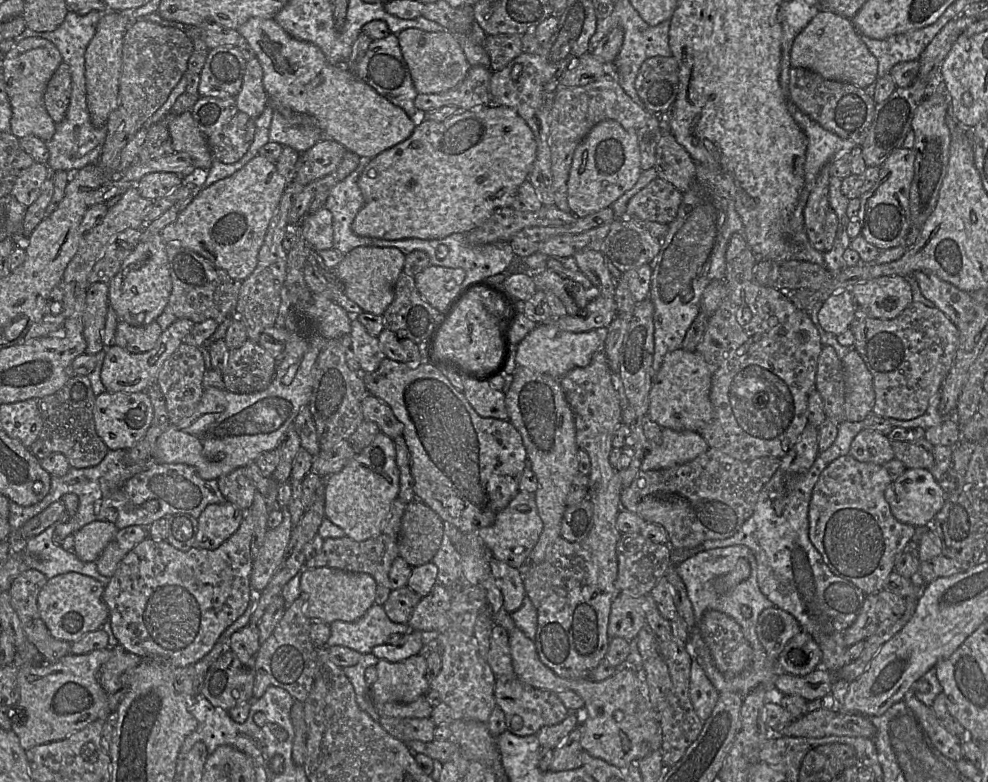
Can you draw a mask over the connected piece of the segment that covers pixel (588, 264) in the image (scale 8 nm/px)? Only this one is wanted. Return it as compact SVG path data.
M587 250L573 256L575 265L605 298L615 299L616 282L612 278L601 251Z

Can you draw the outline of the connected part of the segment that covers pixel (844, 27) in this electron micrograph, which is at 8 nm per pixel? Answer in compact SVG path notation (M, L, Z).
M818 12L794 39L791 68L805 68L828 80L851 83L865 89L877 78L878 62L869 51L852 20L832 12Z

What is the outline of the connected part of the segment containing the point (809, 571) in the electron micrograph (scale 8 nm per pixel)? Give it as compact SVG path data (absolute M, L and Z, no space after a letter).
M843 421L833 444L819 452L806 472L785 474L779 468L761 490L753 514L732 537L709 540L694 549L672 549L671 564L678 566L703 550L734 545L749 547L757 562L761 592L776 607L794 616L800 628L813 637L822 652L821 667L832 674L850 662L844 632L856 620L867 595L850 581L835 575L812 544L809 505L821 473L832 461L849 453L853 439L862 429L863 421Z

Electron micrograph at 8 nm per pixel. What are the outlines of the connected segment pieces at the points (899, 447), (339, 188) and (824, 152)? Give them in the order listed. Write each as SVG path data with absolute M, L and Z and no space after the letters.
M925 437L913 441L892 442L896 459L904 463L907 469L931 469L935 464L935 446Z
M360 158L358 167L333 187L324 205L333 216L333 248L343 254L359 246L373 245L374 238L361 237L352 231L352 223L364 205L358 179L369 162L368 158Z
M788 101L788 111L807 138L805 182L794 208L794 216L799 217L804 215L809 194L815 186L822 167L830 164L838 153L851 152L857 144L824 129L790 101Z

